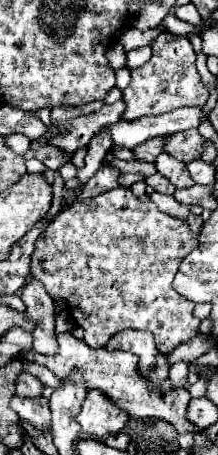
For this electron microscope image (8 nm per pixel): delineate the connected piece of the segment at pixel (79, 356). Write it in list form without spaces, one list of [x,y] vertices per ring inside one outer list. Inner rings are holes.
[[[56,333],[56,341],[58,341],[56,355],[40,355],[40,353],[34,353],[34,349],[22,349],[22,353],[18,353],[16,359],[30,359],[30,361],[42,363],[60,379],[70,377],[70,373],[74,373],[74,369],[78,369],[82,373],[82,379],[86,381],[86,391],[98,389],[100,393],[106,393],[106,397],[110,397],[110,401],[114,401],[118,407],[122,407],[128,415],[164,419],[164,421],[172,423],[178,433],[196,431],[196,427],[190,425],[190,421],[186,421],[186,409],[188,409],[188,403],[191,400],[186,387],[172,387],[168,381],[164,381],[160,385],[160,391],[156,395],[152,395],[150,393],[152,385],[138,375],[138,371],[136,371],[138,357],[134,357],[132,353],[108,351],[106,347],[94,349],[94,347],[86,345],[84,339],[76,339],[72,333]]]

